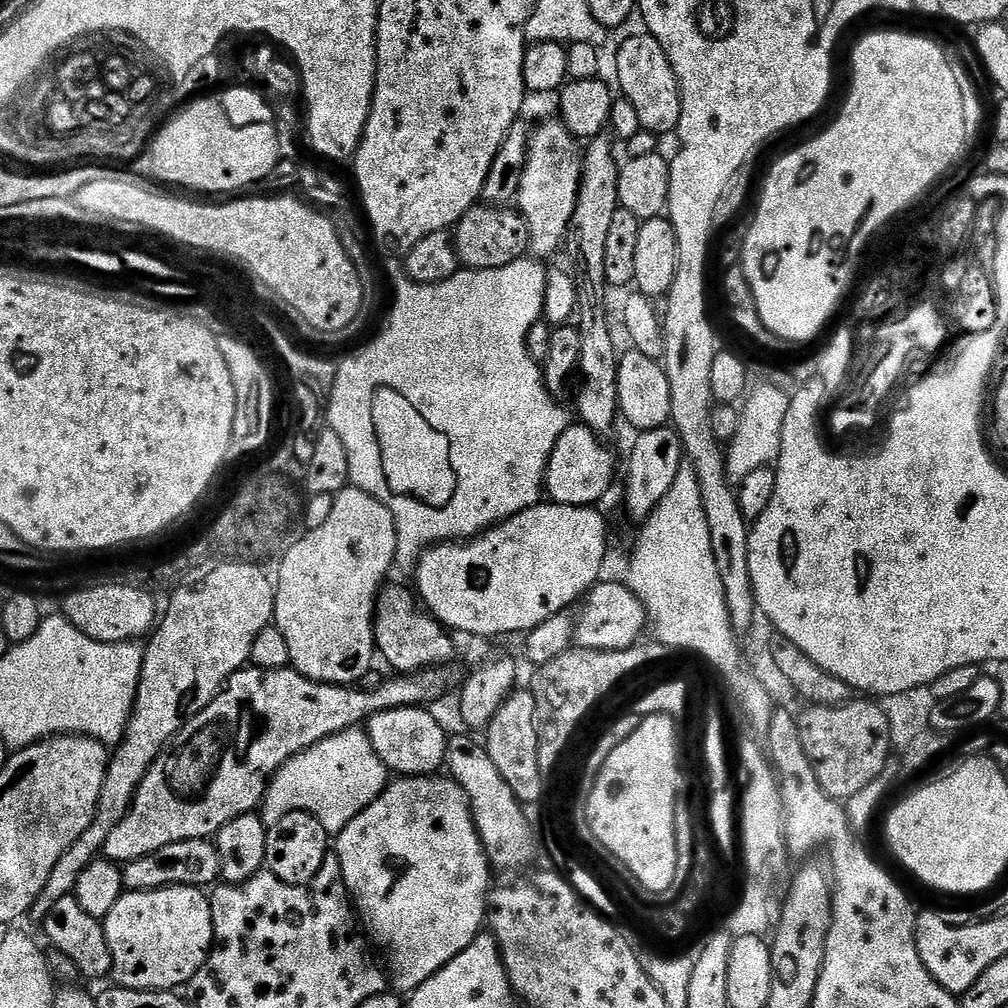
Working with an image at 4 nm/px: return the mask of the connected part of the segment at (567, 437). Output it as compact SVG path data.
M579 422L569 423L567 430L558 438L554 454L550 454L548 469L544 475L546 496L553 504L566 506L596 506L608 492L616 476L616 462L606 450L597 433Z

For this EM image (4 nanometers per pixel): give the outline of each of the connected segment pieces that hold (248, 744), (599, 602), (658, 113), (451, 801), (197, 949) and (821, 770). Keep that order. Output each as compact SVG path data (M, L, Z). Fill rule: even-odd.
M251 666L241 668L200 713L182 726L180 733L172 737L168 747L152 763L146 778L142 778L138 786L132 809L126 818L122 818L118 830L106 838L103 855L113 862L127 862L154 854L154 850L162 850L162 846L170 846L174 842L215 837L226 822L255 813L261 807L264 791L287 760L334 734L361 727L379 712L431 705L430 702L440 699L452 684L452 674L448 670L439 666L396 674L392 676L393 680L384 680L373 692L367 692L360 688L364 686L319 684L291 666L278 670Z
M601 579L586 593L579 608L580 612L575 613L575 647L586 650L602 650L603 652L626 650L641 639L639 636L644 630L646 632L650 624L642 602L619 579L618 581Z
M628 36L616 52L616 80L620 83L619 95L634 106L638 113L638 122L646 132L655 132L657 137L664 138L667 132L675 133L680 126L682 98L674 66L666 58L666 50L658 46L653 36Z
M447 775L400 776L393 779L388 787L384 789L381 796L374 798L374 802L370 802L370 806L366 806L366 810L362 810L362 814L355 816L338 833L334 840L334 854L342 866L342 878L348 887L348 894L352 898L353 905L358 909L359 919L360 916L364 919L365 925L363 924L363 927L366 929L371 943L375 947L377 944L378 947L385 948L384 956L388 959L386 972L390 977L391 987L397 993L411 994L415 992L434 973L442 970L442 966L446 966L458 954L462 954L462 950L466 950L466 946L470 946L470 942L474 942L476 936L481 935L483 928L480 927L483 924L485 927L486 913L490 908L490 887L488 888L490 865L488 863L488 855L484 853L484 847L476 829L476 820L472 817L472 805L468 799L468 795L462 791L460 785L455 780L449 778Z
M185 884L149 892L125 891L102 923L112 955L111 979L121 988L133 988L139 992L166 992L179 989L179 984L180 987L187 985L207 962L214 943L211 899L201 889Z
M853 698L847 704L839 704L836 708L805 707L798 716L798 723L802 750L806 750L806 758L812 763L812 769L822 790L832 800L845 802L857 794L858 790L865 789L878 774L882 773L888 756L894 752L886 714L879 703L868 698Z

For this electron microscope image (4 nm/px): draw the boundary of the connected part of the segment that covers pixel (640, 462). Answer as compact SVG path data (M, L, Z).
M671 426L646 429L636 437L637 440L632 444L632 453L628 456L628 477L624 480L624 508L635 525L640 526L650 518L662 498L669 493L686 457L680 435Z

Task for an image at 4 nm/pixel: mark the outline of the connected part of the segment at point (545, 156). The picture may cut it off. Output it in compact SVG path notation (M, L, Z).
M552 118L545 124L536 124L532 129L532 137L528 139L528 157L524 162L520 189L516 195L515 203L518 211L528 224L528 246L531 255L536 258L552 256L559 250L560 244L565 243L568 235L568 227L574 218L574 210L578 200L580 189L580 166L582 163L582 148L576 137L570 134L570 130L559 119Z

